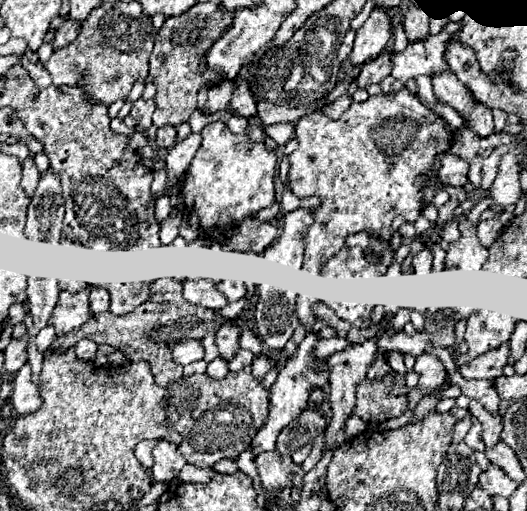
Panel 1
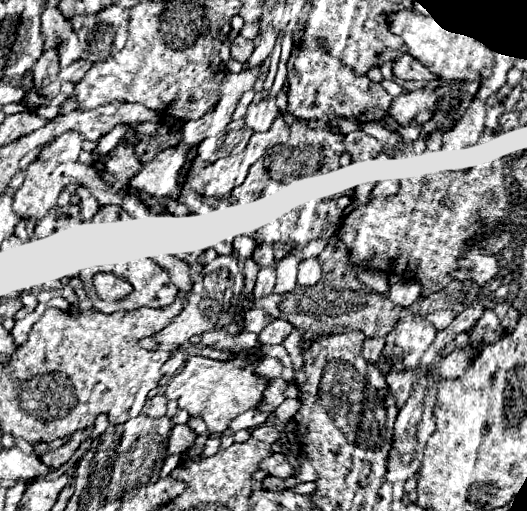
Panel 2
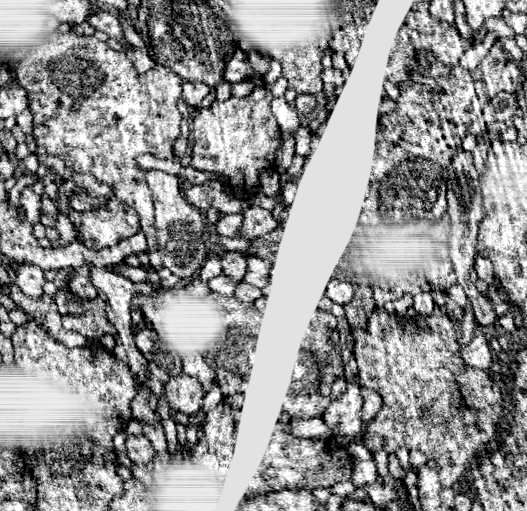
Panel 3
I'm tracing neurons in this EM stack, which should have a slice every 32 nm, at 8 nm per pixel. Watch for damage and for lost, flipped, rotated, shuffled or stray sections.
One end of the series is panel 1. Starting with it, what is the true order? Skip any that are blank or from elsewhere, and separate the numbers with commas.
1, 3, 2

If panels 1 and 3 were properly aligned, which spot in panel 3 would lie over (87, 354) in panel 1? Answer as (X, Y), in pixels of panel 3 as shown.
(423, 305)

